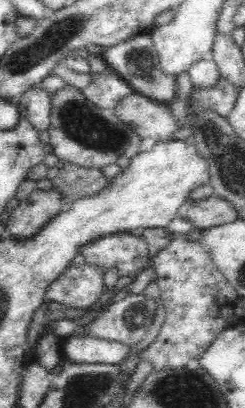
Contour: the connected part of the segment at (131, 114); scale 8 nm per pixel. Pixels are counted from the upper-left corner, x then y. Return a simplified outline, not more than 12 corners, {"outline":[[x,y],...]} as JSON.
{"outline":[[133,92],[113,113],[141,138],[170,141],[169,105]]}

